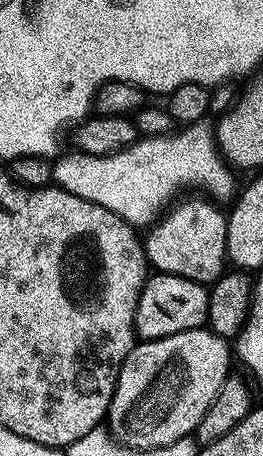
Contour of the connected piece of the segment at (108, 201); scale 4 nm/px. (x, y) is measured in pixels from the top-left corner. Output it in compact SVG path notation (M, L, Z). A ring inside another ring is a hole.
M184 124L178 131L160 137L140 137L125 151L117 151L108 157L94 157L78 151L70 151L71 153L67 154L64 152L51 166L51 180L58 188L69 191L81 199L89 199L89 203L97 203L113 211L136 227L150 226L180 196L179 189L195 188L191 190L202 191L211 199L227 196L230 198L236 192L236 174L220 155L212 126L205 124Z

